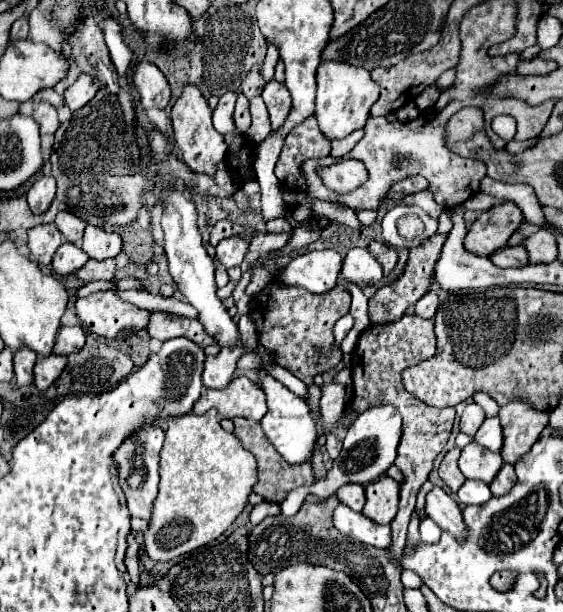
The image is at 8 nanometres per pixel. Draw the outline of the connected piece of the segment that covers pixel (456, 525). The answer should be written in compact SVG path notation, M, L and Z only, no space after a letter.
M434 487L426 497L426 515L446 533L456 537L460 543L468 537L462 507L440 487Z

